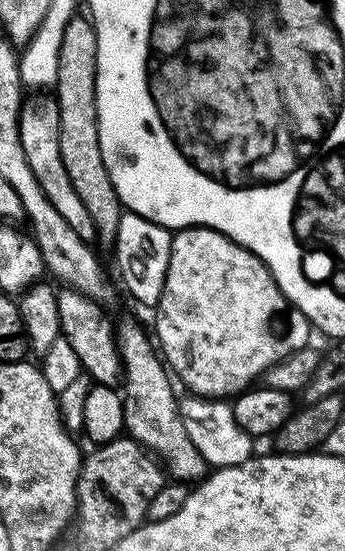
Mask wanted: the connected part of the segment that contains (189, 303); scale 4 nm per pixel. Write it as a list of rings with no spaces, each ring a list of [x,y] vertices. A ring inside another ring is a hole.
[[[184,227],[174,232],[167,280],[154,315],[154,338],[166,366],[177,379],[179,374],[180,381],[187,386],[190,394],[201,395],[205,399],[226,400],[238,396],[274,363],[308,346],[310,339],[307,338],[313,335],[311,324],[283,296],[269,268],[252,251],[246,251],[210,227]]]

